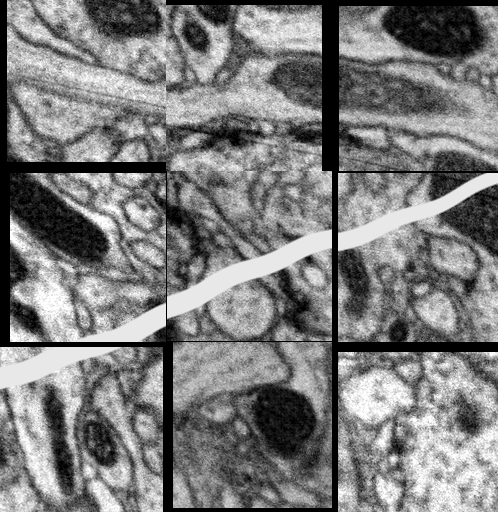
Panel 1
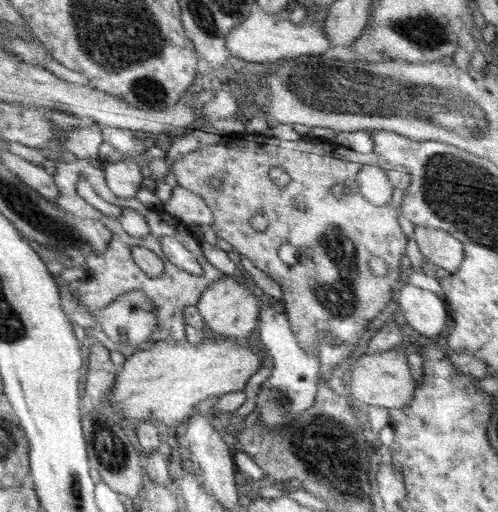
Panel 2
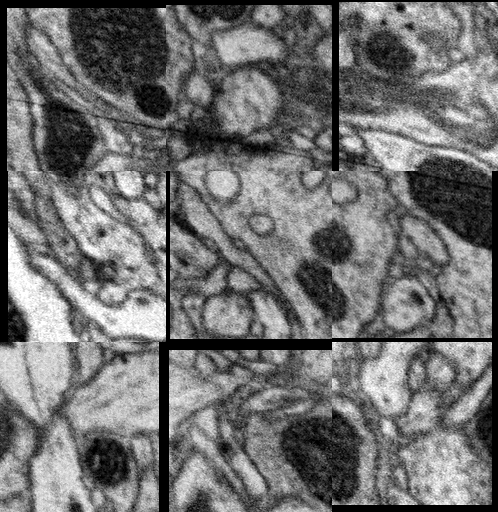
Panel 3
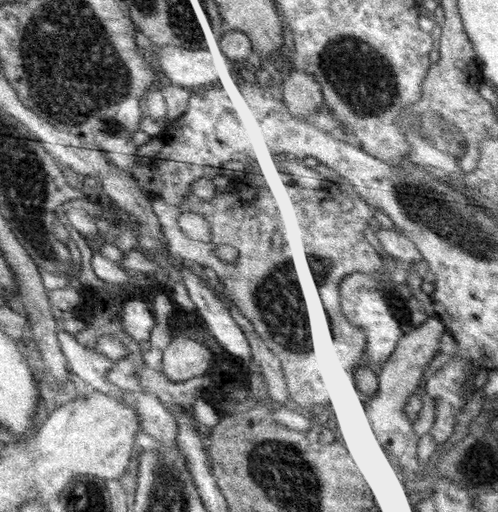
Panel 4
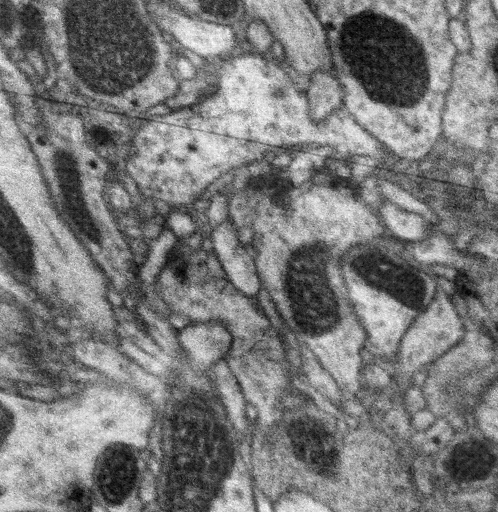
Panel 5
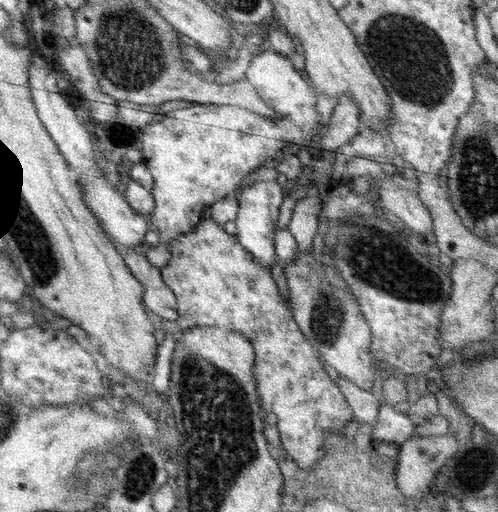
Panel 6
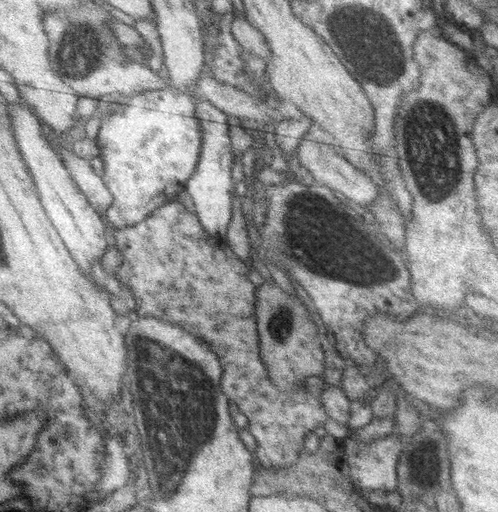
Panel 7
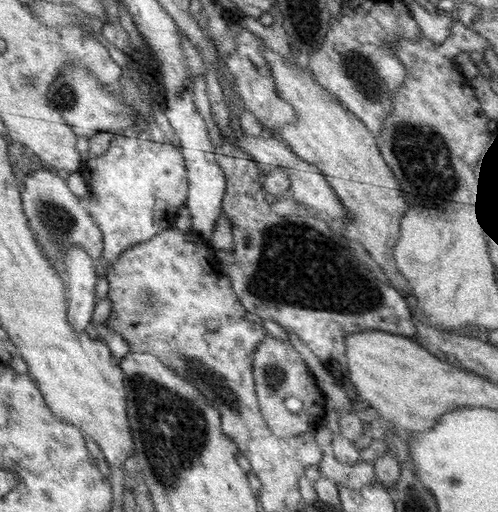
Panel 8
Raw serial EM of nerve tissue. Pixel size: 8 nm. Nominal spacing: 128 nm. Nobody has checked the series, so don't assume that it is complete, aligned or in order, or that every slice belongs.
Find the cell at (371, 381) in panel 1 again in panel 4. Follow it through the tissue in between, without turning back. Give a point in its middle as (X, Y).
(401, 375)

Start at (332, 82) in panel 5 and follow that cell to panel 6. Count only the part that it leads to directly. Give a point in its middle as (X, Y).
(345, 123)

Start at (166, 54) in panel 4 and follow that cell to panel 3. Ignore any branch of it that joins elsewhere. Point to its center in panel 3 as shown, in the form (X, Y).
(237, 47)

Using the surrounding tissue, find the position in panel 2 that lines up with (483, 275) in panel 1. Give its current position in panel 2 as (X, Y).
(475, 267)

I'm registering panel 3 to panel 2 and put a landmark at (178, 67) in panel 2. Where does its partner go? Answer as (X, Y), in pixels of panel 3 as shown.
(178, 72)

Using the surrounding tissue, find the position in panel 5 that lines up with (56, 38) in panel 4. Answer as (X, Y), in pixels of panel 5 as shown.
(97, 5)

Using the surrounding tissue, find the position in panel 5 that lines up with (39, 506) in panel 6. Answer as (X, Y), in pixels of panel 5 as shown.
(19, 509)

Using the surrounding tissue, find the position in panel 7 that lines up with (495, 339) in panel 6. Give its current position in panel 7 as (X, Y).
(456, 320)

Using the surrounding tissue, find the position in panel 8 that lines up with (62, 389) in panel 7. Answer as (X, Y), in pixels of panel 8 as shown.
(58, 420)

